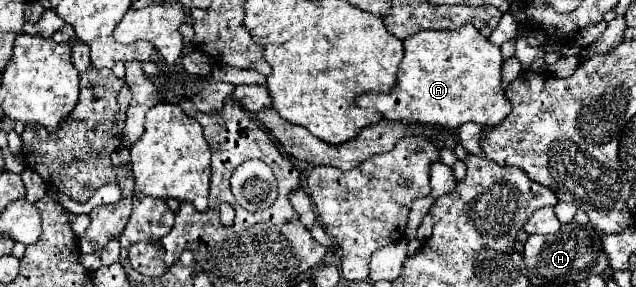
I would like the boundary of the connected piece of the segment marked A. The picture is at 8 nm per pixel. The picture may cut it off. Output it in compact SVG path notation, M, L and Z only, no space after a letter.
M462 25L456 31L420 31L404 39L404 59L398 67L398 79L390 93L362 93L356 97L358 107L372 107L382 113L388 121L416 121L428 125L440 125L446 129L456 129L468 121L480 125L498 125L510 113L510 101L500 89L500 67L504 59L500 47L492 45L486 37L478 33L474 25Z

